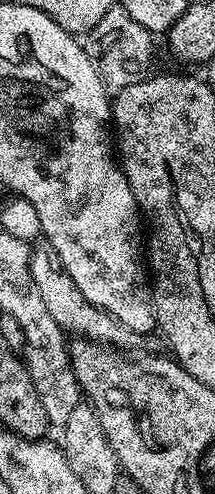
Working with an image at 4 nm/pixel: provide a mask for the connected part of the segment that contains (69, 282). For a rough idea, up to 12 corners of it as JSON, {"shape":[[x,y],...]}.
{"shape":[[52,244],[32,246],[31,279],[66,334],[125,347],[131,334],[79,291]]}

